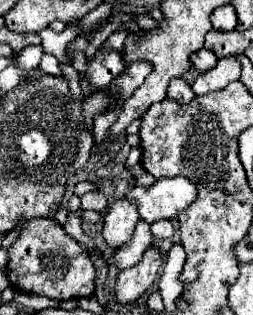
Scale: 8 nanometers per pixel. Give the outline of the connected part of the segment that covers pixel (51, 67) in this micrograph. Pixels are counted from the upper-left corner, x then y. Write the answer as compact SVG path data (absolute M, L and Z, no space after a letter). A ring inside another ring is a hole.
M43 54L43 60L41 60L41 70L45 70L47 74L53 74L53 76L61 76L61 68L59 68L59 62L55 56L51 54Z

